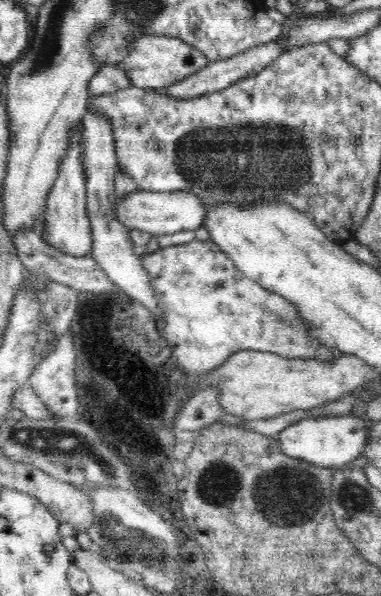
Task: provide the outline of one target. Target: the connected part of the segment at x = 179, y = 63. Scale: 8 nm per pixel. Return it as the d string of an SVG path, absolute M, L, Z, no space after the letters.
M142 35L128 42L128 56L118 62L118 67L126 71L130 84L143 89L164 89L187 76L196 74L208 66L209 60L204 53L178 38L163 35Z

